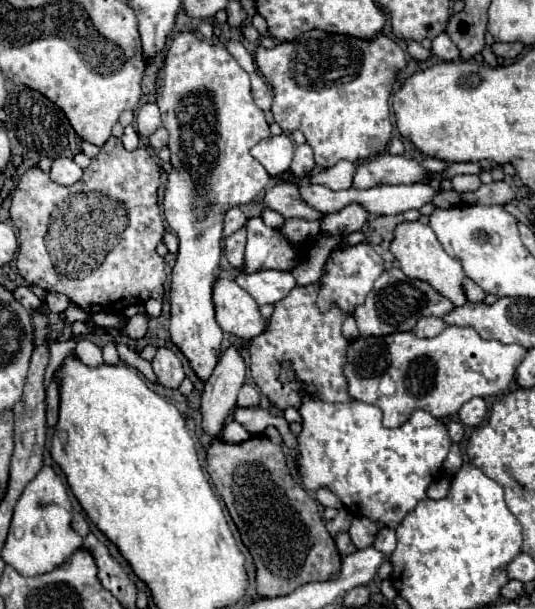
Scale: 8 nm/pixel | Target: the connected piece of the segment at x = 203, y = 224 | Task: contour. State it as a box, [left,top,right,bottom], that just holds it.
[157,32,271,382]

